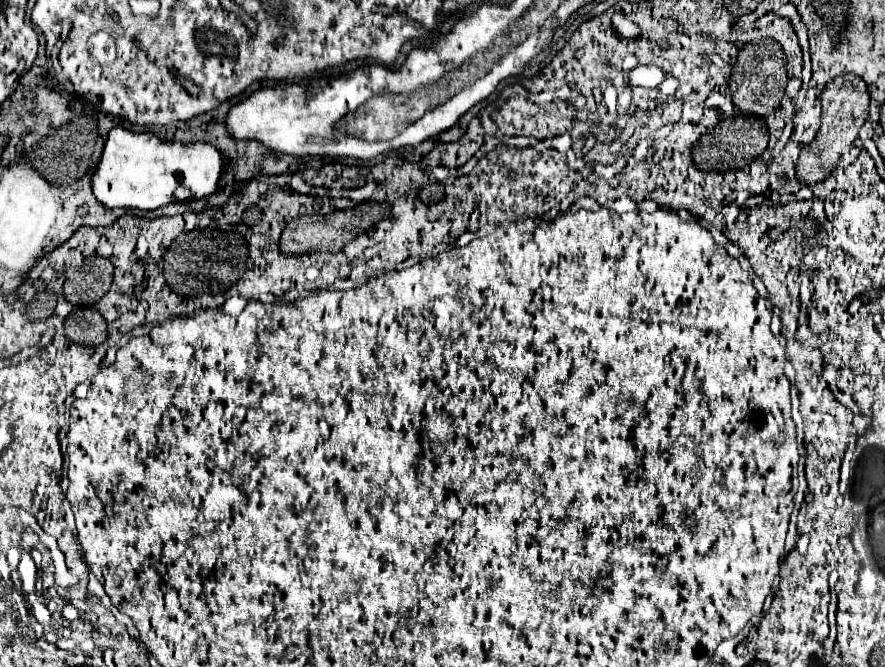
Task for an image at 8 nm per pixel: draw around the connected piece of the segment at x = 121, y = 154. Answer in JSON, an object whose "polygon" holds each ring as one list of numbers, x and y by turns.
{"polygon":[[114,127,110,131,110,137,106,141,102,161,92,177,92,191,100,203,104,203,108,209,158,209,174,201,182,201,178,197,182,189,182,181,192,189,194,197,208,197,218,191,218,181,222,179,224,169,230,165,230,159,216,149,216,145,210,143,182,143,182,141,166,141,160,139,154,133,134,133,124,127]]}

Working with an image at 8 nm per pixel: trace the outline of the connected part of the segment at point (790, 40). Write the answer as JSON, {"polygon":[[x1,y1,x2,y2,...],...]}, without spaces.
{"polygon":[[774,12,766,13,755,22,755,27,760,28,760,24,766,24,766,28,771,28,772,32,767,37,778,41,786,55,788,70,802,70,802,52,796,34,793,31,789,19,779,17]]}

